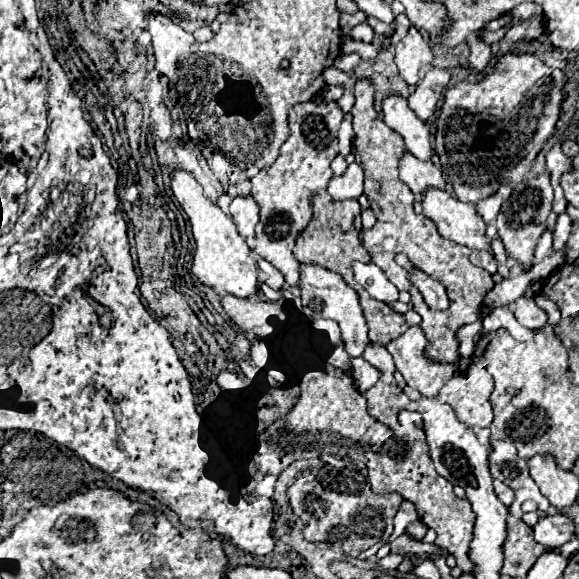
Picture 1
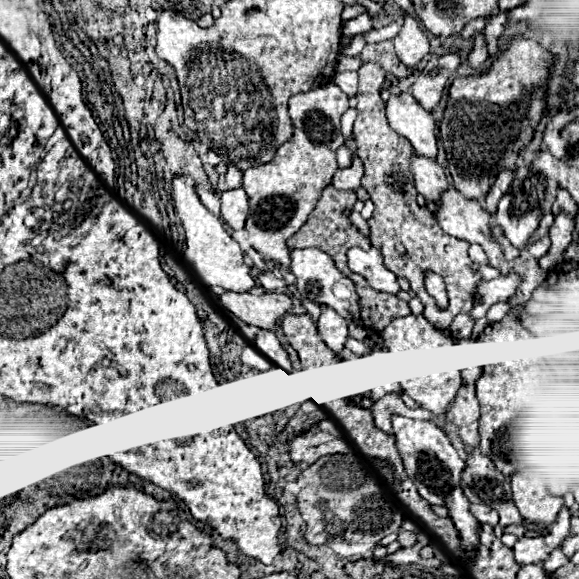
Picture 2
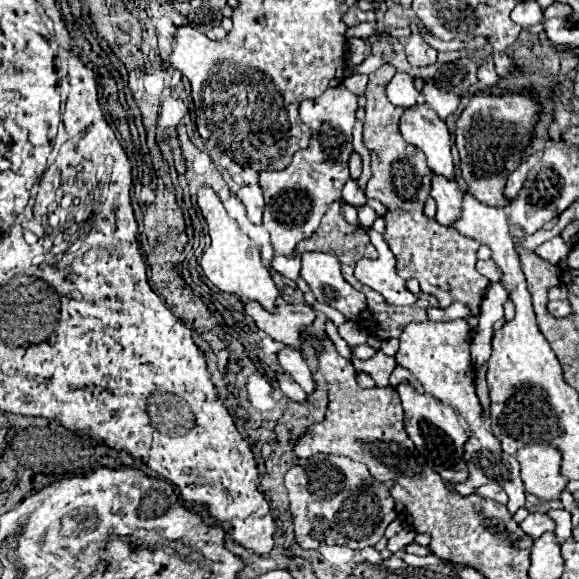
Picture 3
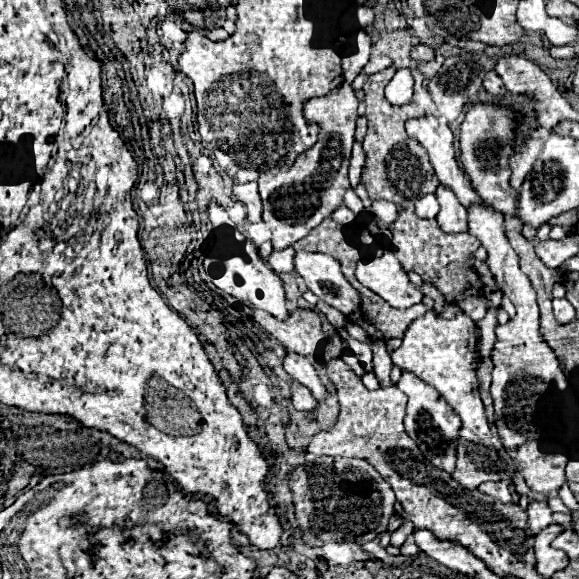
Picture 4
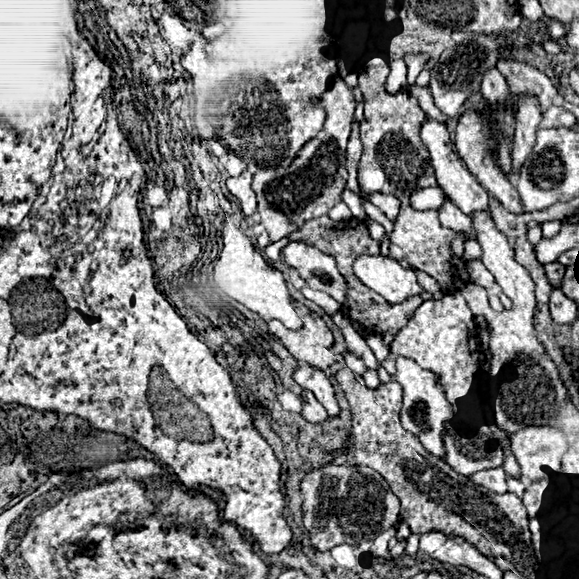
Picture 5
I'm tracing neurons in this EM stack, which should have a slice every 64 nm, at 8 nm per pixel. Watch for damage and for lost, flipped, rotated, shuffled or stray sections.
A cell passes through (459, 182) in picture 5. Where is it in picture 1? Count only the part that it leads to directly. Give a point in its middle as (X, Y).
(400, 117)

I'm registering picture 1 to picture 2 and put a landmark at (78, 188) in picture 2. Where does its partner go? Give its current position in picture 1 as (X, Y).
(66, 214)

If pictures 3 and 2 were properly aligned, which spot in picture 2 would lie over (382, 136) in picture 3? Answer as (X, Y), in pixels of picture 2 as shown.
(373, 131)

